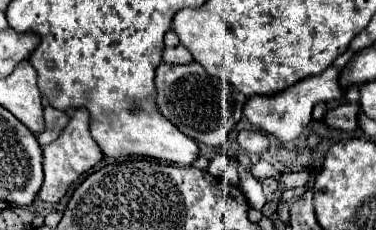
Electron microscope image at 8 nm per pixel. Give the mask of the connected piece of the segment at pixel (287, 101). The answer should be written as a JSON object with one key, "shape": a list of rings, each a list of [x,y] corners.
{"shape":[[[328,67],[326,73],[320,73],[318,77],[308,77],[306,81],[300,81],[298,85],[292,85],[290,89],[284,89],[282,93],[276,93],[272,97],[250,97],[244,103],[244,117],[260,131],[268,131],[270,135],[278,137],[280,141],[292,141],[296,139],[304,127],[312,121],[312,107],[320,101],[332,101],[342,97],[342,91],[336,89],[336,67]]]}

